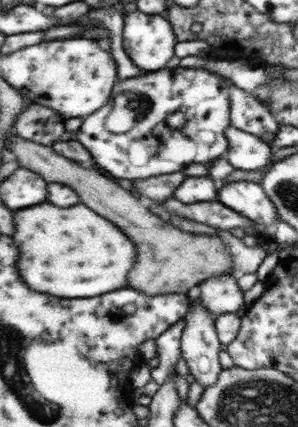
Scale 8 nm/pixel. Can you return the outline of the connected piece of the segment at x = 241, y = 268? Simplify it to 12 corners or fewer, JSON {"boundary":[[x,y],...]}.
{"boundary":[[219,231],[239,278],[256,270],[269,249],[245,245],[229,231]]}

